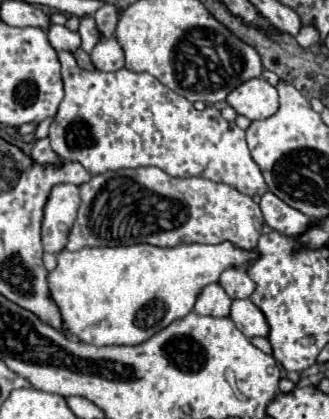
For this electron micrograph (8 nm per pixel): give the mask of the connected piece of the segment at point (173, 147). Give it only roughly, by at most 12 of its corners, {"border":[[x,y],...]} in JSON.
{"border":[[84,71],[48,139],[92,175],[154,165],[268,191],[244,131],[150,73]]}

